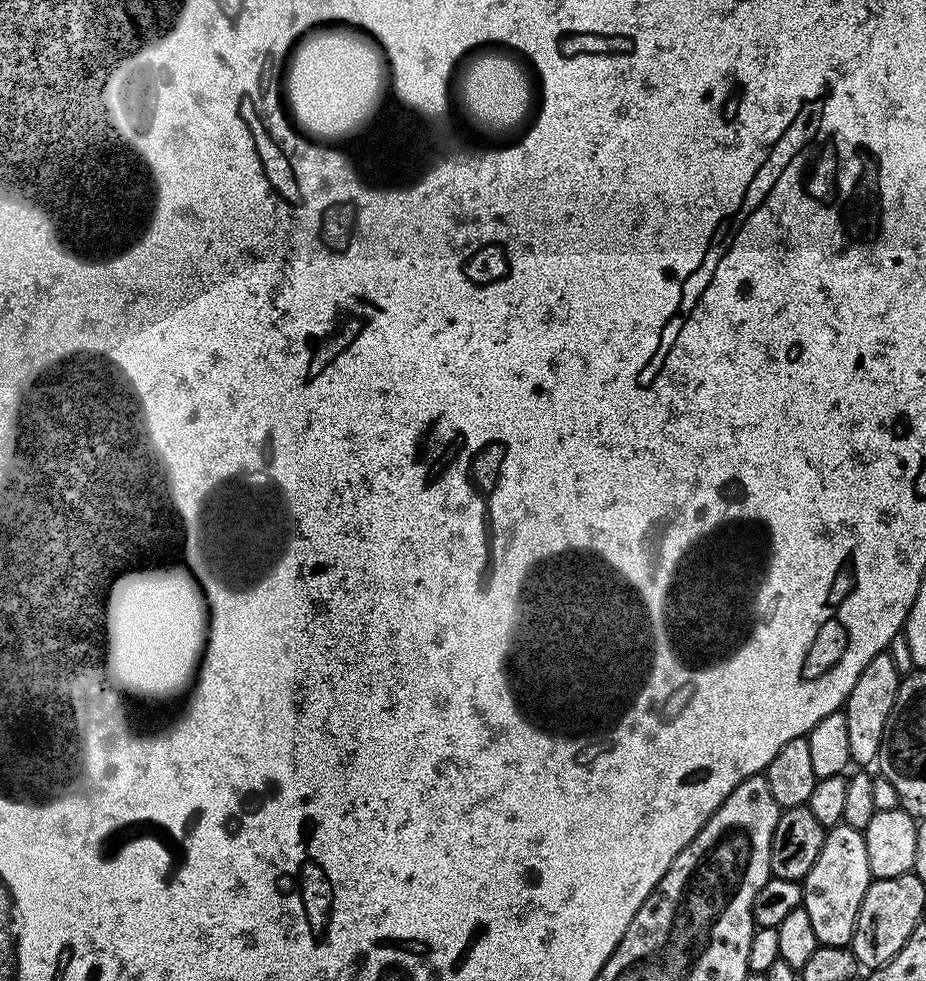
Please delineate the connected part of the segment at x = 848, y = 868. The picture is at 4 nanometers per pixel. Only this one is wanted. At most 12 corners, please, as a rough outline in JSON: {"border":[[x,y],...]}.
{"border":[[827,829],[802,881],[817,945],[851,945],[873,879],[863,831]]}

